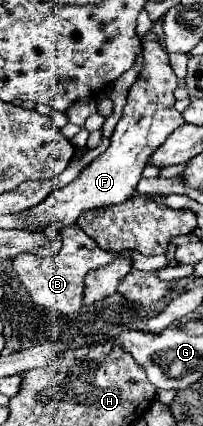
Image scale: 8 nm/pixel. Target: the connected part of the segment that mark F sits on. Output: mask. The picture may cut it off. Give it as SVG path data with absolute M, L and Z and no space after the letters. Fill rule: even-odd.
M152 32L146 34L142 44L144 44L144 66L138 74L138 80L128 92L124 114L120 118L120 124L116 124L108 150L94 162L90 162L90 166L84 168L82 174L72 184L56 188L42 204L24 212L24 216L30 220L26 226L28 230L42 230L50 224L54 224L56 228L72 226L78 220L78 216L90 208L122 204L134 192L138 180L142 178L146 160L152 156L152 152L168 138L170 132L174 132L180 124L186 124L182 114L174 108L176 74L168 64L168 54L158 44L158 38Z

